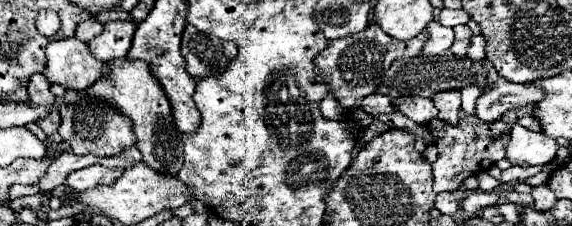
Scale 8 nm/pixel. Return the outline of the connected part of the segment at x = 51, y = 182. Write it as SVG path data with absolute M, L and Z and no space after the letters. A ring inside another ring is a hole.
M62 152L58 158L52 160L52 164L48 166L48 172L36 182L36 186L40 188L40 192L52 192L58 186L64 184L64 178L80 168L92 166L92 164L104 164L102 158L94 158L94 156L76 156L72 152Z

